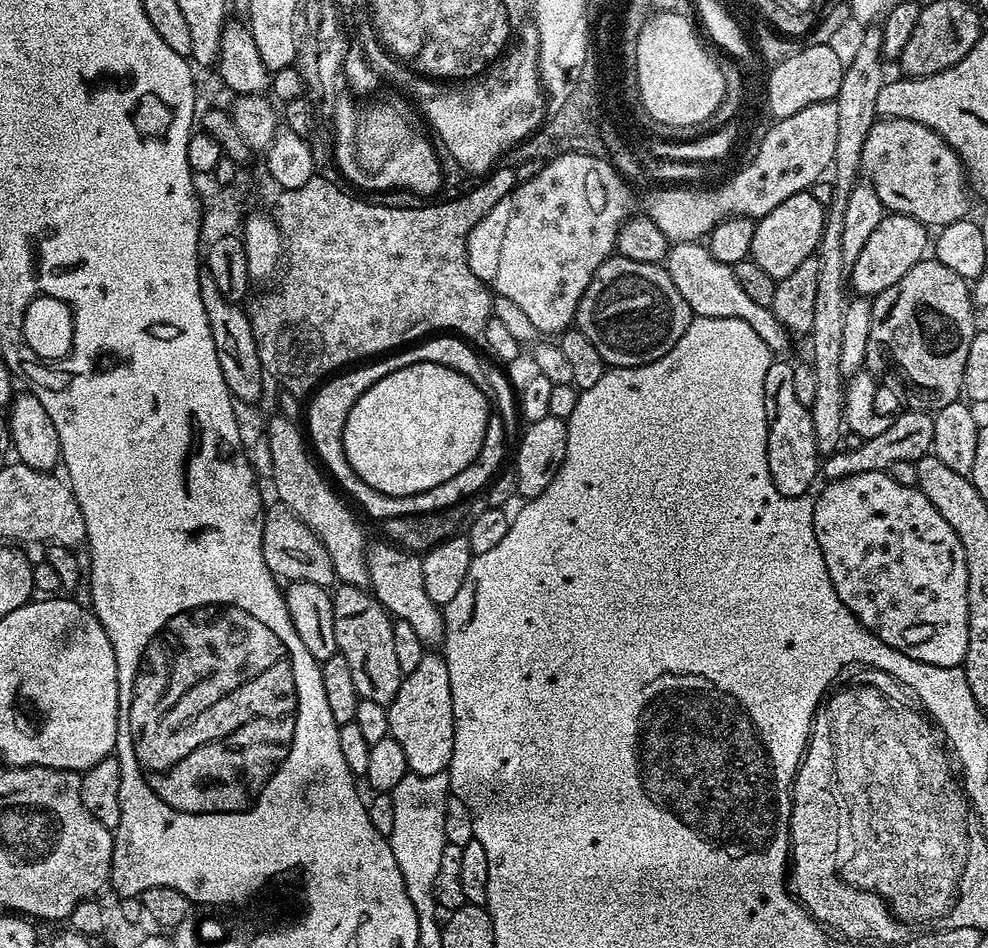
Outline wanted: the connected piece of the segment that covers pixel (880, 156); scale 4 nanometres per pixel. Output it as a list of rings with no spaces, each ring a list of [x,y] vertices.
[[[877,119],[866,134],[860,167],[889,213],[909,216],[925,226],[943,226],[969,215],[969,189],[960,156],[934,130],[918,122]]]

